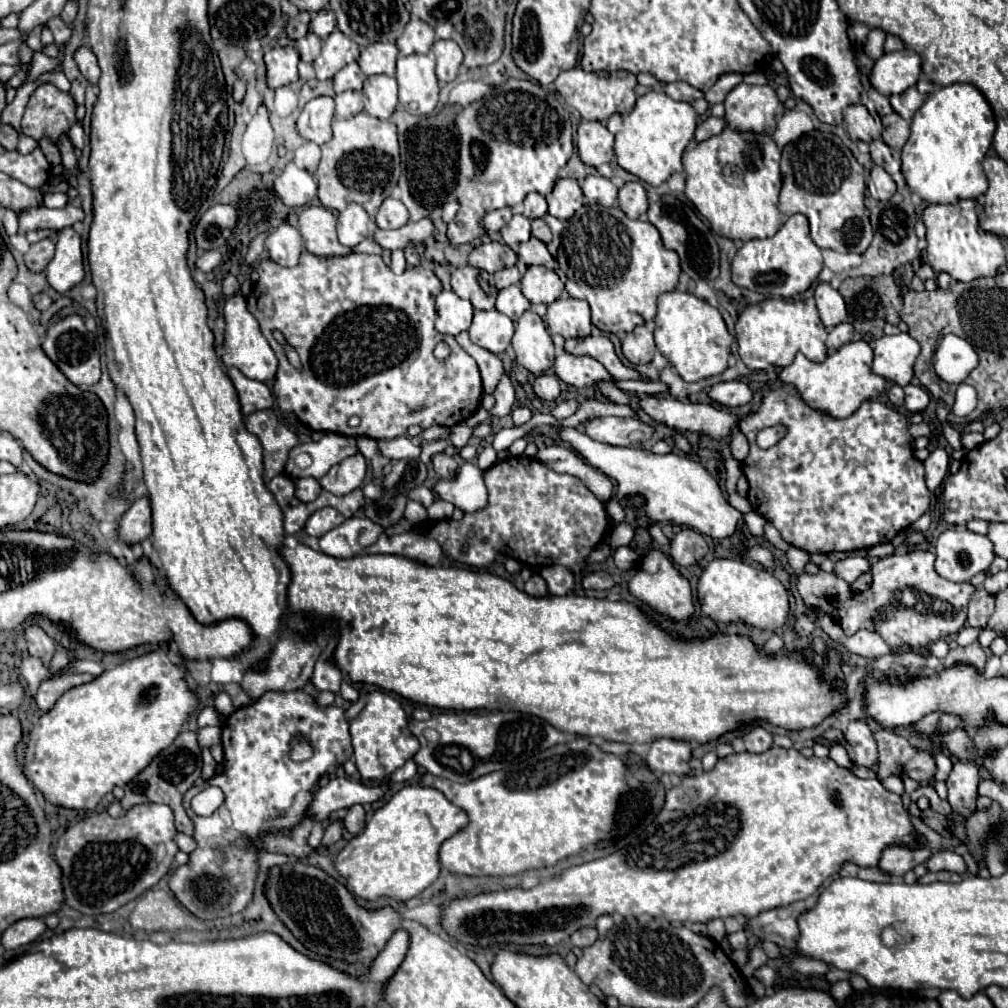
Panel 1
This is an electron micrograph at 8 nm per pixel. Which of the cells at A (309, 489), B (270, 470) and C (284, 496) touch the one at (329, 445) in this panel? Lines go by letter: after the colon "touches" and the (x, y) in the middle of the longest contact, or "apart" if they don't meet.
A: touches (307, 476)
B: touches (288, 455)
C: touches (288, 476)

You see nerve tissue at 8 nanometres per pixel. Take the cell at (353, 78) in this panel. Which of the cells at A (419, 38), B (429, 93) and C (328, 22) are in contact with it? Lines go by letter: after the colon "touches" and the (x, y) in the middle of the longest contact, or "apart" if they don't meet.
A: apart
B: apart
C: apart

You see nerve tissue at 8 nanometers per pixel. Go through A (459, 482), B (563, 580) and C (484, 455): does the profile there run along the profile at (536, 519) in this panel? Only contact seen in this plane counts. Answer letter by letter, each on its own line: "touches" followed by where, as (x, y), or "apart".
A: touches (487, 496)
B: touches (559, 564)
C: touches (491, 466)

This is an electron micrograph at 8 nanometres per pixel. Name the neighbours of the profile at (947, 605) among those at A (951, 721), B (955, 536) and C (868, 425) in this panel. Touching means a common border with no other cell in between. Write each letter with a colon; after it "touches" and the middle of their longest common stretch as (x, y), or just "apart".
A: apart
B: touches (940, 574)
C: touches (801, 548)

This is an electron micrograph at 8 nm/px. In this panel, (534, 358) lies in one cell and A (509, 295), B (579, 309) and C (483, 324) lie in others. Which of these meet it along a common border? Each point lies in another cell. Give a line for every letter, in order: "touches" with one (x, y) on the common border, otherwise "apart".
A: touches (522, 314)
B: touches (546, 327)
C: touches (512, 335)

